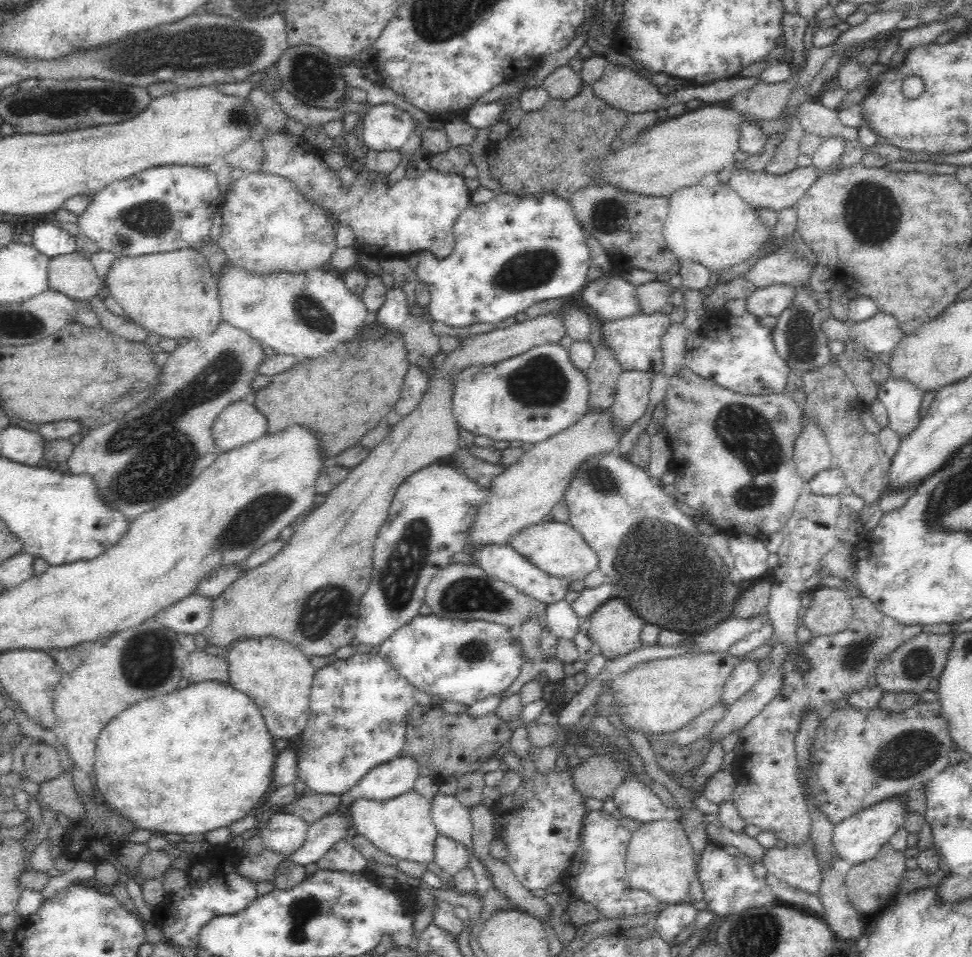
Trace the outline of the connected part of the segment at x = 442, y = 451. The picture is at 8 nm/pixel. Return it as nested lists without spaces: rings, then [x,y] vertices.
[[[558,310],[534,319],[526,319],[507,328],[493,329],[486,334],[461,339],[462,346],[448,353],[448,358],[441,364],[434,378],[429,379],[429,387],[419,402],[420,406],[412,414],[408,414],[404,422],[391,427],[386,440],[371,449],[359,465],[351,467],[350,474],[325,495],[324,502],[310,510],[306,518],[294,527],[293,533],[272,559],[246,571],[213,600],[212,616],[203,630],[207,640],[220,647],[221,652],[225,652],[234,640],[242,636],[272,636],[289,642],[308,657],[328,656],[342,646],[350,645],[355,637],[359,602],[368,590],[372,578],[375,538],[388,518],[389,506],[396,488],[416,470],[430,466],[439,459],[445,460],[459,449],[459,425],[452,413],[454,374],[466,366],[486,366],[524,354],[536,346],[560,344],[565,335],[564,315],[562,310]]]

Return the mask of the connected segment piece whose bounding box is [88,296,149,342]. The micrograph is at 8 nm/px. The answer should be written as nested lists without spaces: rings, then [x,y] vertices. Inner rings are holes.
[[[99,296],[89,299],[88,302],[94,307],[94,313],[100,326],[112,332],[112,334],[129,342],[144,342],[149,336],[149,332],[142,325],[130,321],[125,316],[110,313]]]

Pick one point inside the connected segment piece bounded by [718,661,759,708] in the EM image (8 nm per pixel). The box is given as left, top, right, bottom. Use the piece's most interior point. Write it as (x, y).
(745, 674)

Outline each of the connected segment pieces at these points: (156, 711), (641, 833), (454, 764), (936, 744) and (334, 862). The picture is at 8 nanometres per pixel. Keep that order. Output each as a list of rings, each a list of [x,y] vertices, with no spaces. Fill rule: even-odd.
[[[204,681],[189,683],[181,690],[172,694],[150,698],[144,702],[138,702],[136,706],[130,706],[118,718],[112,718],[106,728],[100,732],[96,744],[96,764],[94,764],[93,786],[95,794],[116,810],[122,817],[126,817],[130,823],[136,826],[136,830],[143,829],[152,831],[152,834],[205,834],[218,828],[230,827],[234,822],[245,818],[258,811],[264,802],[264,798],[272,789],[272,770],[274,769],[276,754],[274,754],[274,738],[268,732],[262,713],[256,704],[250,700],[248,695],[240,692],[234,687],[216,681]]]
[[[673,817],[639,824],[632,831],[625,860],[630,888],[642,890],[666,905],[688,904],[689,888],[695,875],[695,854],[682,826]]]
[[[415,704],[407,716],[406,740],[400,756],[408,755],[419,765],[419,777],[460,779],[466,773],[480,771],[513,735],[508,723],[489,712],[477,718],[467,713],[447,714],[436,704],[427,708]]]
[[[936,700],[927,703],[915,702],[910,708],[898,712],[884,711],[884,709],[880,709],[880,707],[872,707],[866,710],[856,709],[844,702],[834,707],[833,712],[818,725],[817,733],[815,734],[815,739],[811,748],[812,758],[810,758],[810,763],[812,764],[810,764],[808,772],[806,772],[808,791],[810,791],[810,795],[814,797],[817,807],[822,810],[822,813],[826,814],[826,817],[830,819],[832,824],[836,825],[842,822],[842,820],[854,816],[854,814],[858,814],[858,812],[862,812],[862,810],[867,809],[869,806],[877,805],[884,799],[892,799],[906,793],[918,784],[928,783],[932,778],[935,778],[938,773],[951,765],[950,750],[956,748],[956,745],[949,735],[947,720],[944,718],[941,704]]]
[[[350,840],[337,842],[320,860],[317,860],[320,869],[338,872],[360,873],[367,867],[366,859],[352,847]]]

